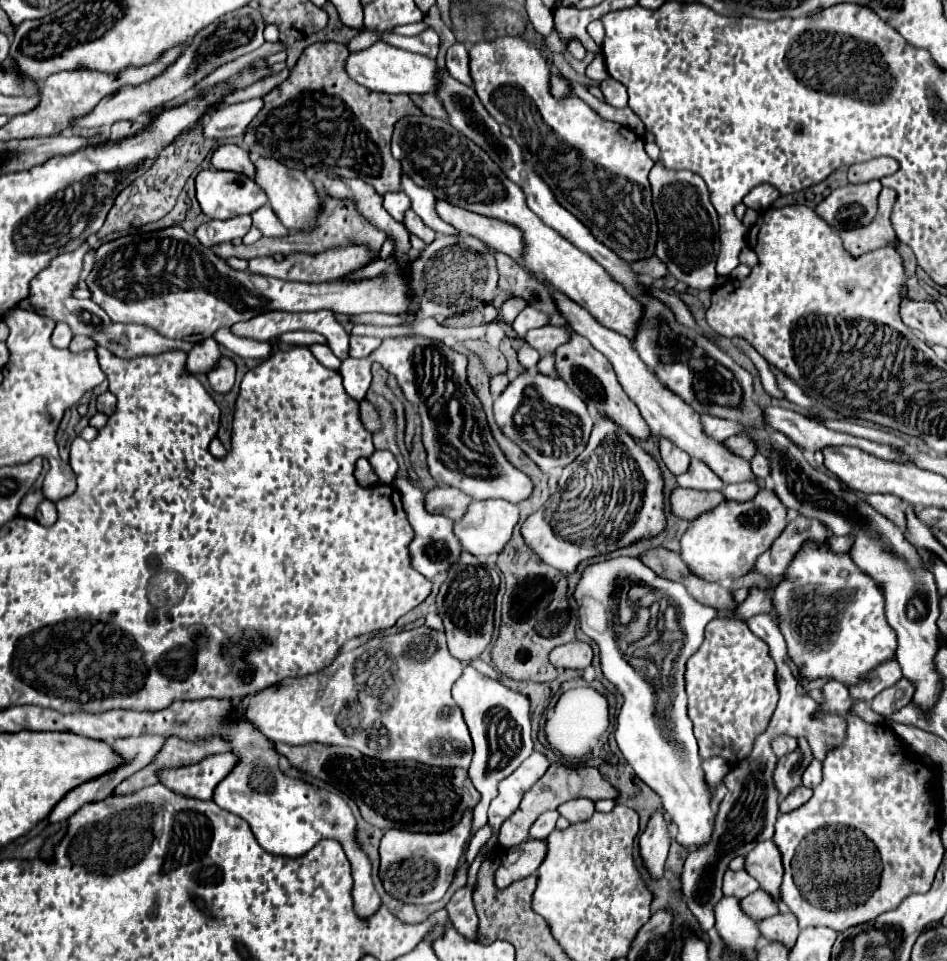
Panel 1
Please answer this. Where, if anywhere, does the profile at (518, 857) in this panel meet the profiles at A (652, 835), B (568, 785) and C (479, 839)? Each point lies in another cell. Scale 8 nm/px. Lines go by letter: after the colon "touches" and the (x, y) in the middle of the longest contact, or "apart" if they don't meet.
A: apart
B: touches (516, 844)
C: apart

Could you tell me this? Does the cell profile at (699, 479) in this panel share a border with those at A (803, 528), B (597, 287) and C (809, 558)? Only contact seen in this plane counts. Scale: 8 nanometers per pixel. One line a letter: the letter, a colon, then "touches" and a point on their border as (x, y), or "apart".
A: apart
B: apart
C: apart

